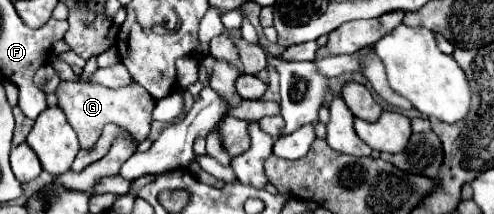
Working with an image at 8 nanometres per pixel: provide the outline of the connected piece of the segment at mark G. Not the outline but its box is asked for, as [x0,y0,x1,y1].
[58,82,156,148]

